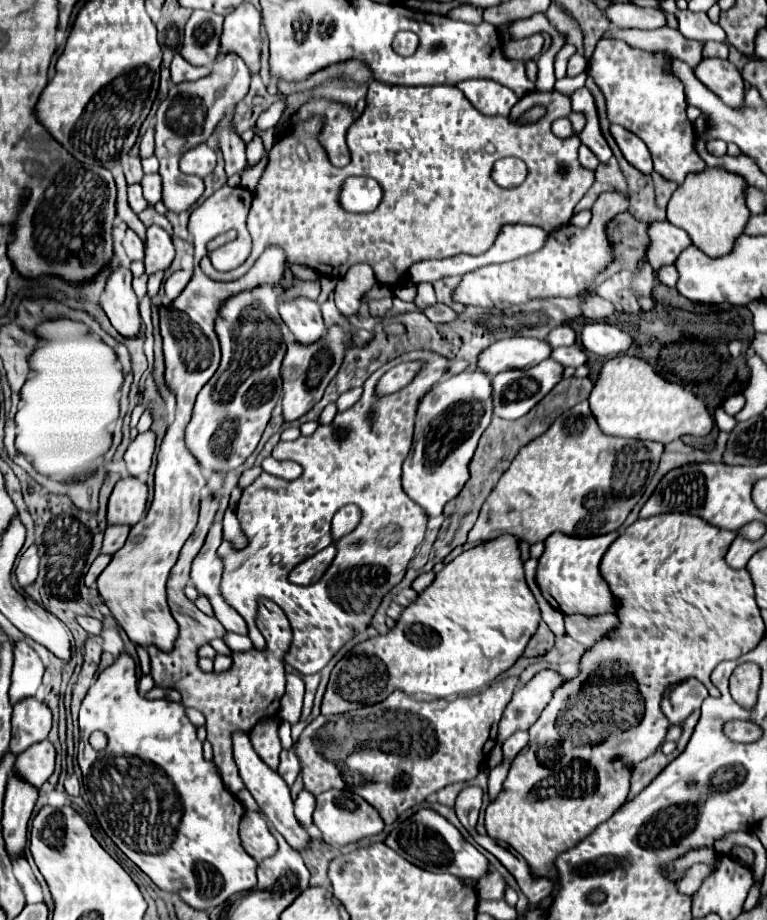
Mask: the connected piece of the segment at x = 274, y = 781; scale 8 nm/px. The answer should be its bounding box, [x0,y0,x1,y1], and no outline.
[234,733,310,851]

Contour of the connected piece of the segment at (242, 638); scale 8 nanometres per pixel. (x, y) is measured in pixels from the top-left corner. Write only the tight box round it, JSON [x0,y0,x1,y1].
[224,633,252,651]

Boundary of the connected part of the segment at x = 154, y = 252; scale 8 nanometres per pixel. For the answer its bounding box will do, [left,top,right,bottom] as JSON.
[144,225,174,275]

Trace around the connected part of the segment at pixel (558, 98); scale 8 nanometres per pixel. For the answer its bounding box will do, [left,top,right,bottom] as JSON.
[200,81,594,287]

